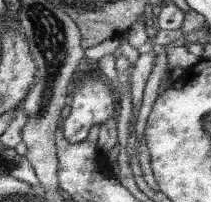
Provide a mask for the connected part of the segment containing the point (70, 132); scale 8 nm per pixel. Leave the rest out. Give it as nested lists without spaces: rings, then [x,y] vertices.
[[[90,76],[72,84],[70,98],[70,114],[62,122],[62,134],[70,144],[82,144],[94,126],[112,118],[112,92],[102,84],[102,76]]]

